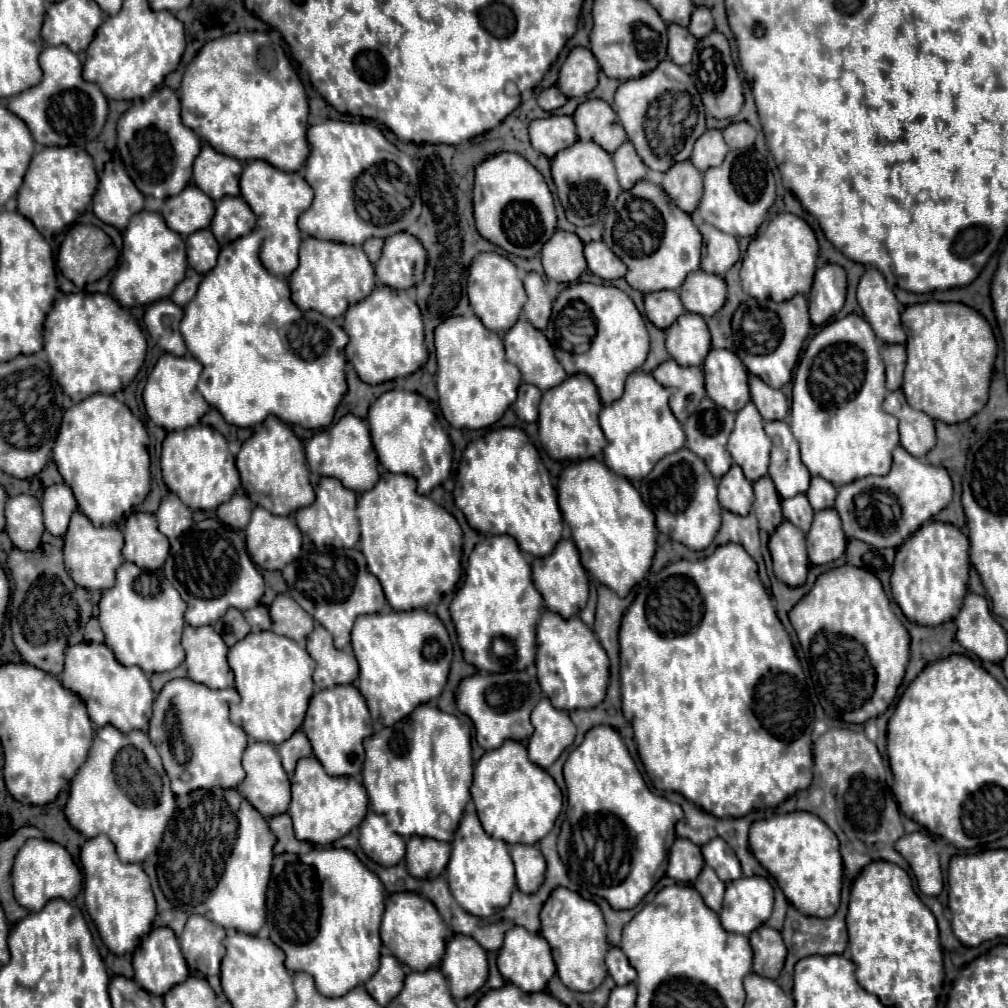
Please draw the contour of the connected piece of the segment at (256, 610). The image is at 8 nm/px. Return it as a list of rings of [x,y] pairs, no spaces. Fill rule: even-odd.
[[[256,605],[256,607],[248,609],[248,611],[244,611],[244,617],[250,623],[252,631],[264,631],[264,629],[272,627],[272,621],[270,621],[266,605]]]

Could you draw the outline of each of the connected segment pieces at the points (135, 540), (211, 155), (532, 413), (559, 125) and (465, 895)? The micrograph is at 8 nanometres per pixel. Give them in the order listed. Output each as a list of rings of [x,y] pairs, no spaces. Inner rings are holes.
[[[132,513],[128,515],[124,527],[124,549],[126,561],[136,563],[144,569],[160,569],[168,557],[170,543],[158,531],[156,517],[152,513]]]
[[[208,143],[202,145],[200,155],[194,161],[192,181],[200,187],[210,199],[220,201],[224,195],[238,195],[242,163],[228,155],[214,151]]]
[[[526,381],[520,383],[518,387],[518,399],[514,401],[514,411],[522,421],[536,421],[536,411],[540,403],[542,391],[536,385],[530,385]]]
[[[550,115],[544,119],[534,119],[528,127],[530,141],[536,151],[546,157],[556,155],[564,147],[570,147],[576,141],[576,127],[568,115]]]
[[[464,813],[454,833],[452,855],[446,867],[446,877],[448,877],[450,893],[460,903],[460,907],[464,907],[464,911],[476,917],[488,917],[494,911],[506,907],[516,887],[514,867],[508,855],[508,845],[502,839],[490,837],[482,829],[476,813]]]

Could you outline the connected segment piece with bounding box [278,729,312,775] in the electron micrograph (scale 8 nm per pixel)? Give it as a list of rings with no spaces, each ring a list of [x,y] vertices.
[[[302,729],[294,731],[294,735],[290,739],[286,739],[284,743],[278,745],[278,755],[280,755],[282,767],[288,775],[292,775],[298,759],[312,755],[312,747],[308,743],[308,737],[302,733]]]

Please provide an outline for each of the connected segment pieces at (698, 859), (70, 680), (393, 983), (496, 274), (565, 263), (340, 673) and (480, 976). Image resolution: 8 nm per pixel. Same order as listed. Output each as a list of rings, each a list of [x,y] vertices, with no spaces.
[[[676,839],[674,845],[670,847],[666,875],[682,883],[692,883],[700,873],[702,865],[704,859],[700,847],[694,845],[690,839]]]
[[[78,643],[68,647],[66,651],[66,665],[60,675],[60,681],[66,689],[76,691],[86,707],[88,715],[94,725],[104,727],[112,725],[120,731],[148,731],[148,721],[152,717],[152,701],[154,691],[146,673],[140,667],[126,667],[122,665],[112,649],[104,643]]]
[[[382,955],[380,969],[366,981],[366,991],[382,1005],[386,1007],[400,991],[404,981],[404,969],[400,961],[392,955]]]
[[[478,253],[476,259],[472,261],[470,275],[468,275],[468,299],[474,313],[482,319],[482,323],[488,329],[496,333],[508,331],[512,323],[516,323],[516,319],[520,317],[526,299],[516,265],[498,253]]]
[[[558,229],[542,247],[542,265],[546,275],[558,283],[576,281],[586,271],[580,237]]]
[[[316,625],[314,631],[308,635],[306,649],[316,661],[314,683],[318,685],[318,689],[328,689],[328,685],[334,687],[352,683],[358,675],[354,655],[338,651],[332,643],[332,635],[320,625]]]
[[[454,935],[440,965],[454,999],[464,999],[478,991],[488,979],[486,951],[468,935]]]

